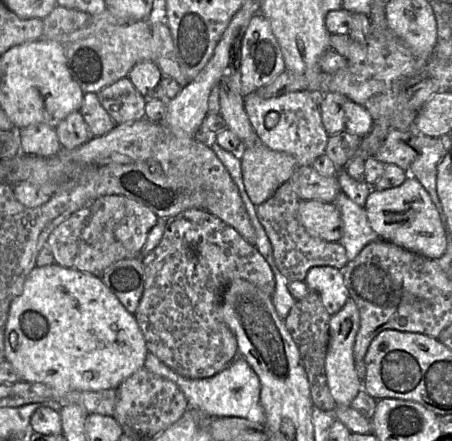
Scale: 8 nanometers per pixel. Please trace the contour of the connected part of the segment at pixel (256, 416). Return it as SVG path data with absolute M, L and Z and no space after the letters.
M150 351L146 355L145 367L151 373L174 382L184 393L189 408L198 410L206 416L215 418L240 417L260 424L265 423L265 411L260 402L259 377L241 357L234 359L225 369L214 376L202 379L189 379L181 376Z

